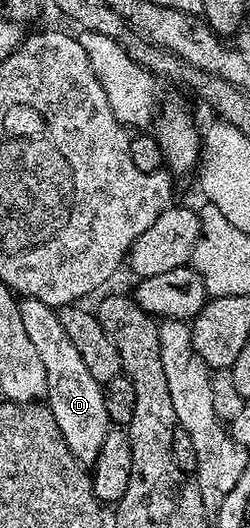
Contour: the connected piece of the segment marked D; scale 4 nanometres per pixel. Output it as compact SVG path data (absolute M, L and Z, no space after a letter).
M27 298L21 299L19 305L22 326L26 326L26 334L30 342L34 342L34 350L38 350L42 366L46 366L46 407L54 414L54 422L66 446L70 446L70 454L74 454L81 464L91 466L95 464L102 442L106 442L106 434L110 431L104 389L90 374L78 346L74 346L66 334L57 309Z

